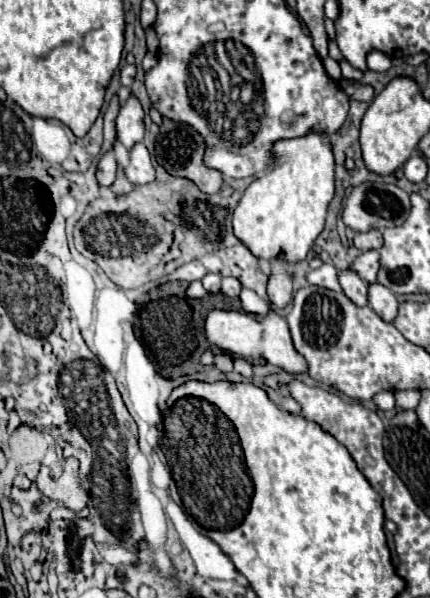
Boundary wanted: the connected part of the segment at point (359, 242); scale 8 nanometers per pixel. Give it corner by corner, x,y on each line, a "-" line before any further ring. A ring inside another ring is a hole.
371,230
371,232
365,232
365,234
355,234
353,244
361,252
365,252
365,250
379,250
383,246
383,236
381,236
379,230

